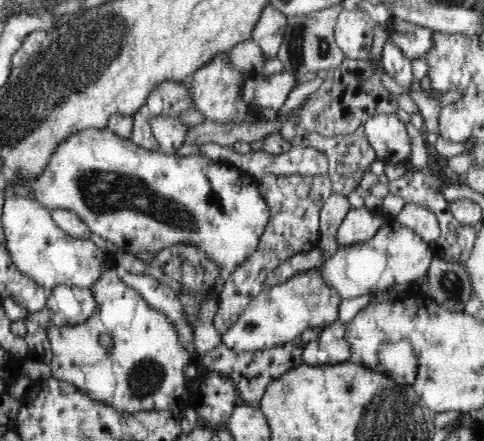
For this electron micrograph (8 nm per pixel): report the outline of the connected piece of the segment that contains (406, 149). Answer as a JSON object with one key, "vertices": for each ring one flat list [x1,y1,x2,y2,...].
{"vertices":[[378,113,364,125,364,134,375,150,377,160,405,165,411,155,411,140,406,126,396,113]]}

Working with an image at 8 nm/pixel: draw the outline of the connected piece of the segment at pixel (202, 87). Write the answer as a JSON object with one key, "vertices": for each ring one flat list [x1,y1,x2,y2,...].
{"vertices":[[221,52,193,74,192,103,205,116,205,120,218,123,237,123,248,118,244,101,244,84,251,74,243,73,230,63,228,52]]}

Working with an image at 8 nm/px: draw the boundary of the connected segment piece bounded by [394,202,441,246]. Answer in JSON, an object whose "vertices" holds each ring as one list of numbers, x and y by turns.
{"vertices":[[407,202,403,206,401,211,394,217,394,221,410,228,410,230,414,230,424,241,433,246,441,233,440,222,434,211,412,202]]}

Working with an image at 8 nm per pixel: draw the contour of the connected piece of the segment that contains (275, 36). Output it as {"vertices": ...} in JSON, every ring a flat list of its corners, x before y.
{"vertices":[[268,4,259,22,256,22,256,26,251,32,251,38,259,44,263,58,266,60,277,57,287,28,287,20,286,16]]}

